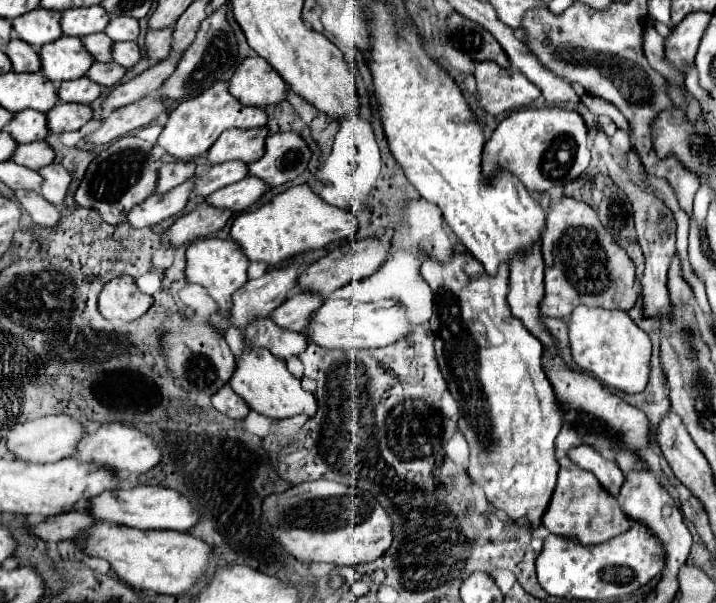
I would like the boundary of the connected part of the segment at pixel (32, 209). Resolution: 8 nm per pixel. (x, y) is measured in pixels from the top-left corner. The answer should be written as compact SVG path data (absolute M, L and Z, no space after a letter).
M15 190L15 198L21 208L31 216L35 226L55 226L59 222L59 208L49 204L41 194L33 190Z

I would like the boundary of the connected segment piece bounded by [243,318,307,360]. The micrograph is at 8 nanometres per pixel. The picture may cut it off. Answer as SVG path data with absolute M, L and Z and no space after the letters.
M255 318L243 330L243 338L249 346L263 346L279 358L297 356L307 348L307 336L301 332L279 330L271 318Z

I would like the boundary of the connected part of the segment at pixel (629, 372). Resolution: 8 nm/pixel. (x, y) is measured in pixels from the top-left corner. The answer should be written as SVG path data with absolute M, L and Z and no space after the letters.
M577 306L569 320L569 344L573 362L579 366L579 370L589 372L605 386L629 394L637 394L647 386L651 340L625 310Z

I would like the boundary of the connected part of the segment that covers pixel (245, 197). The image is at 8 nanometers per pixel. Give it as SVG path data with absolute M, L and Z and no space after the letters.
M245 176L241 182L235 182L231 186L219 188L215 194L211 194L205 204L213 206L217 210L231 210L231 212L243 212L251 204L255 204L261 194L267 190L265 182L261 182L255 176Z

